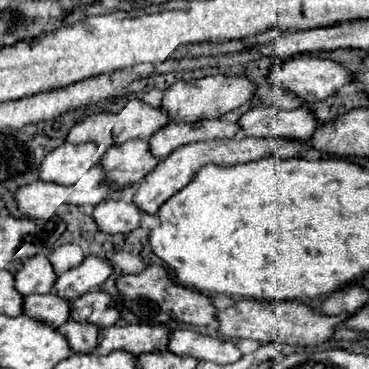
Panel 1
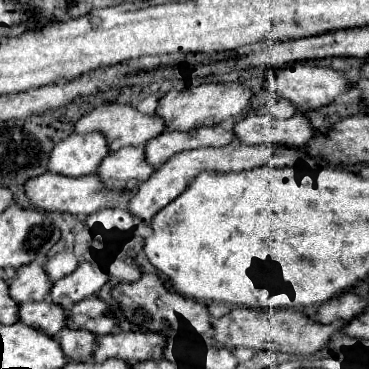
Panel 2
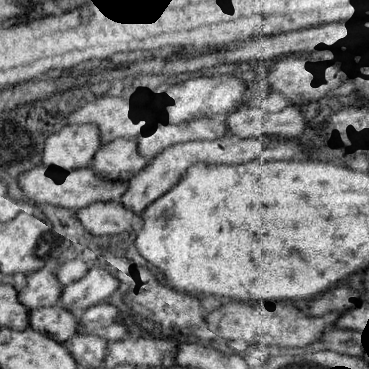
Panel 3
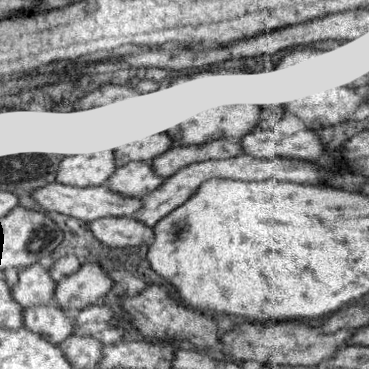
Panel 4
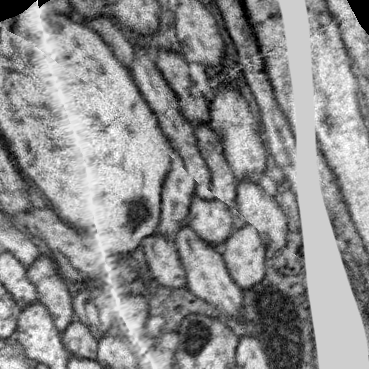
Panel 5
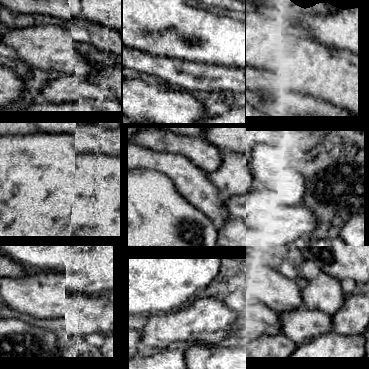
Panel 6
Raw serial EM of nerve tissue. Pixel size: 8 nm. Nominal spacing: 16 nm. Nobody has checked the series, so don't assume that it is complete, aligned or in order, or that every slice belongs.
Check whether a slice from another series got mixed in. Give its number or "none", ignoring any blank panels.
none

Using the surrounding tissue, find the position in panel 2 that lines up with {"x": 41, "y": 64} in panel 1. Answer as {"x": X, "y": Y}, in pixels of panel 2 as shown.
{"x": 47, "y": 56}

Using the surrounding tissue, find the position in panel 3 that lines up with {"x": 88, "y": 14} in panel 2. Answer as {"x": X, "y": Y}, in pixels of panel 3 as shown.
{"x": 79, "y": 7}

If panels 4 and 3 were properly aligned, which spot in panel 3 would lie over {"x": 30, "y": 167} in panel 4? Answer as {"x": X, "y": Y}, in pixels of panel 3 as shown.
{"x": 17, "y": 146}

